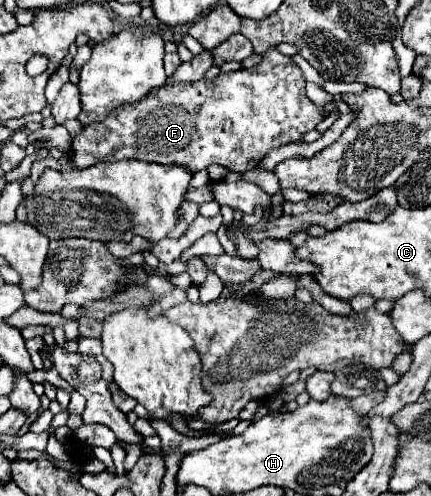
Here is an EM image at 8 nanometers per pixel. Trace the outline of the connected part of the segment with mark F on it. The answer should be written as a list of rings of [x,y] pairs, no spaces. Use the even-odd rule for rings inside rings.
[[[269,49],[263,53],[263,61],[251,69],[219,73],[213,81],[201,79],[197,83],[163,85],[161,89],[153,89],[153,93],[135,105],[121,105],[113,109],[105,121],[91,123],[79,135],[75,135],[71,155],[77,169],[91,167],[97,161],[141,159],[163,165],[185,165],[191,173],[207,169],[213,163],[223,165],[235,173],[245,173],[249,171],[249,163],[251,169],[255,169],[271,149],[301,141],[303,133],[315,129],[321,119],[323,117],[317,107],[305,95],[305,77],[301,69],[297,69],[291,57],[281,55],[277,49]]]

